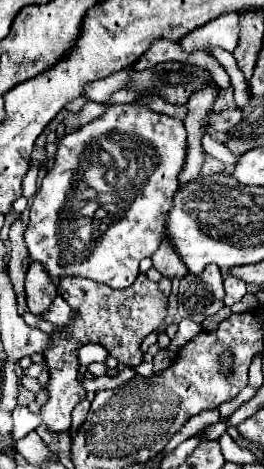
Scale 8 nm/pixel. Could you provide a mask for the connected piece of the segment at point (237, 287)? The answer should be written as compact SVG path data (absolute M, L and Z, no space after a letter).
M228 274L224 278L224 288L226 288L226 296L224 296L224 304L232 306L234 302L242 300L242 296L246 294L246 282L242 282L240 278Z

